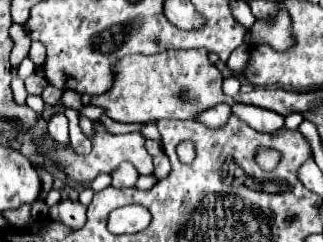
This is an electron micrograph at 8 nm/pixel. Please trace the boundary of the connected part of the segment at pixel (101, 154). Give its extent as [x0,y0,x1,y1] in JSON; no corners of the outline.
[47,127,153,183]

